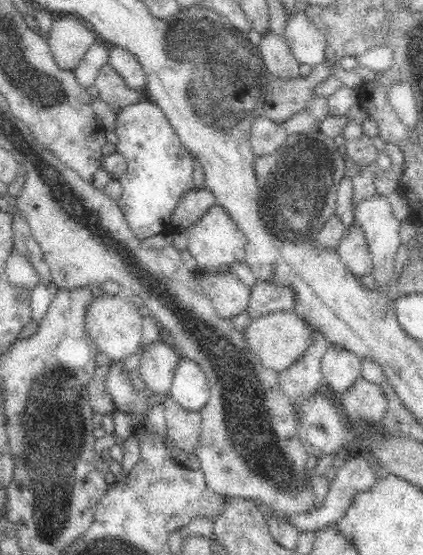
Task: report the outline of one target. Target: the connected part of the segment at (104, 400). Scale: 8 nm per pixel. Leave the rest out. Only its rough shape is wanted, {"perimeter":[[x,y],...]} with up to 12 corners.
{"perimeter":[[97,352],[88,384],[93,413],[112,415],[115,407],[107,392],[111,362]]}

